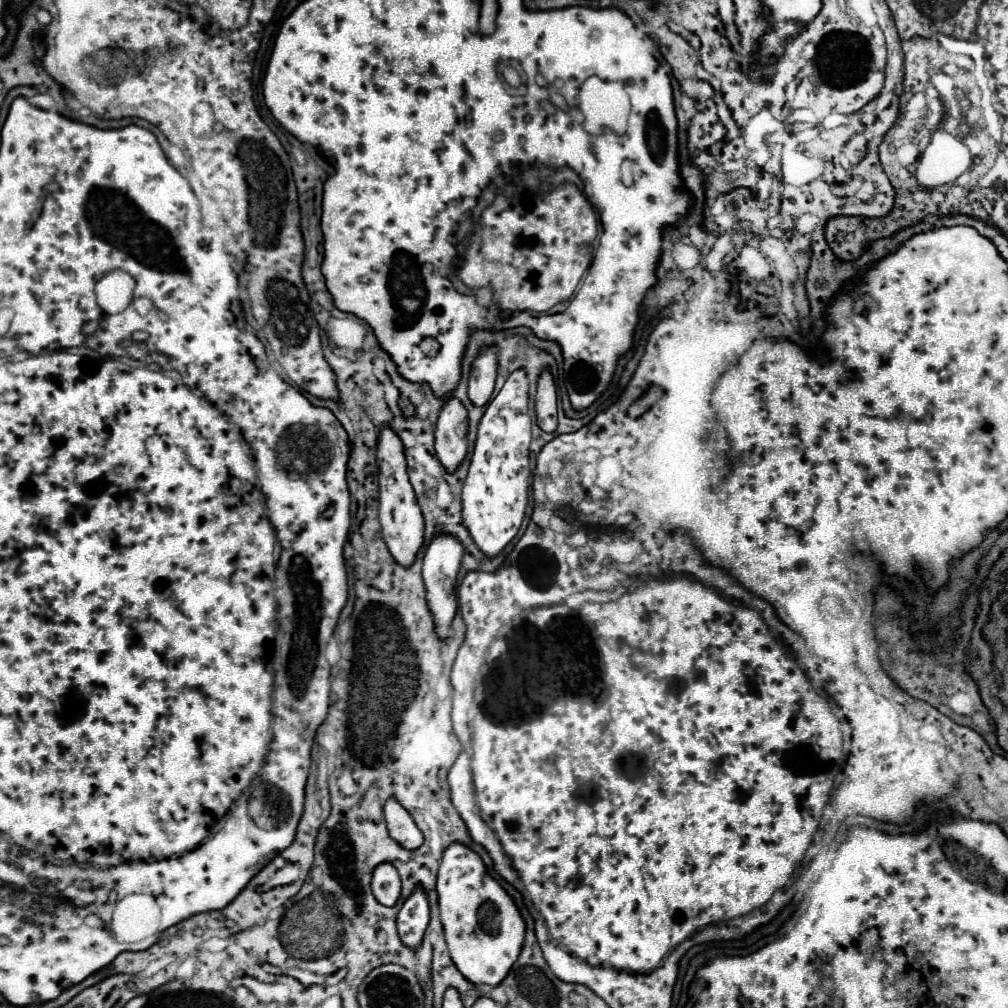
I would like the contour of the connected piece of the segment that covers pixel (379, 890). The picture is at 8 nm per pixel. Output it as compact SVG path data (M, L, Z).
M382 862L372 872L372 892L384 906L394 906L400 898L400 876L390 862Z

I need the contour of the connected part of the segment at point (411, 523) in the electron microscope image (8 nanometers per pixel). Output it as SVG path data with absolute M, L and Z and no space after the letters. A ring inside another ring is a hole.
M384 426L378 432L376 444L376 460L378 460L378 484L380 484L380 524L382 524L382 538L392 552L394 560L402 566L410 566L416 558L416 552L424 544L424 520L420 506L416 502L414 488L408 480L406 472L406 456L404 444L400 436L390 428Z

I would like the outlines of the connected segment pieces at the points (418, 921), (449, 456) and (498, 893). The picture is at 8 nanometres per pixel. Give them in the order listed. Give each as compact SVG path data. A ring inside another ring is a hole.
M418 884L398 912L398 934L408 948L416 948L428 926L428 898Z
M448 398L436 422L436 456L448 472L454 472L468 450L468 412L458 398Z
M460 842L444 850L436 890L446 944L456 968L474 984L500 984L520 954L526 930L510 894L486 872L482 858Z

